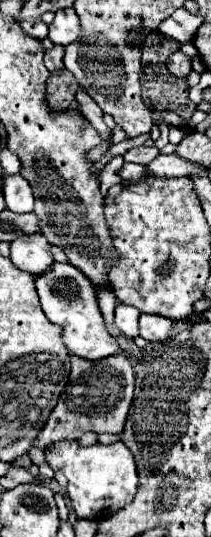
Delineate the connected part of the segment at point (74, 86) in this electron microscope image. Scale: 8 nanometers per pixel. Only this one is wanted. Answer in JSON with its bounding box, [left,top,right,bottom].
[45,67,79,111]

